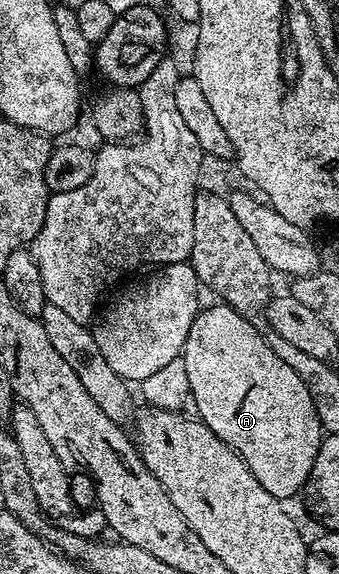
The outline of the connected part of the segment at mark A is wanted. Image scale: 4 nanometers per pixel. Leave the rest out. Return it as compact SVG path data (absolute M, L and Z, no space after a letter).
M223 303L215 304L209 309L208 306L201 308L190 327L190 335L186 335L182 356L186 363L191 404L196 404L199 420L244 460L254 479L258 479L270 495L281 499L289 499L295 493L297 496L308 482L310 467L314 467L314 455L318 455L322 440L320 420L310 391L306 391L306 383L274 355L265 334L260 334L245 314Z

